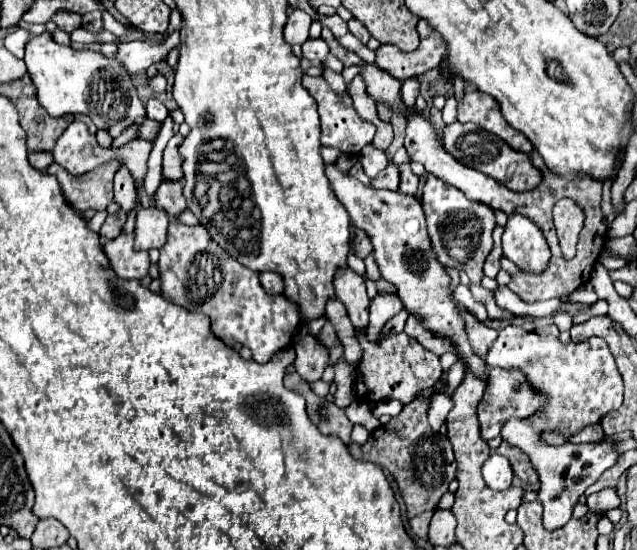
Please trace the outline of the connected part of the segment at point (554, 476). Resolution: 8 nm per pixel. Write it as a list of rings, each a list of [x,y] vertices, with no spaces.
[[[511,419],[509,423],[505,423],[501,437],[505,441],[509,441],[511,445],[517,445],[525,453],[529,453],[531,463],[539,473],[539,483],[541,483],[539,501],[545,507],[543,527],[547,531],[555,531],[555,529],[561,529],[567,525],[567,521],[571,519],[573,507],[577,505],[577,501],[585,493],[585,489],[589,485],[593,485],[607,469],[611,469],[621,455],[619,441],[613,441],[613,439],[605,439],[601,443],[581,443],[581,445],[565,441],[559,447],[543,445],[541,435],[537,435],[537,431],[533,431],[523,419]]]

